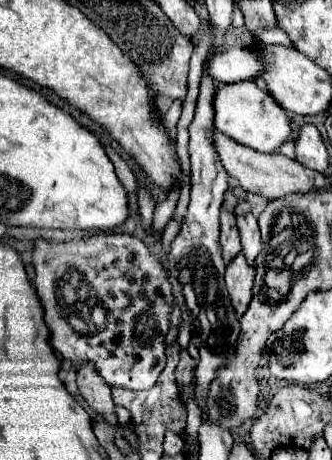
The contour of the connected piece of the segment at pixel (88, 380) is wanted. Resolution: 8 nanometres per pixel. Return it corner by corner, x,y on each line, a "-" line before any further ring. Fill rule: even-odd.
75,365
75,371
77,371
79,393
83,395
87,405
91,409
99,411
101,415
105,415
109,425
115,427
117,417
115,417
115,411
113,411
109,385
103,381
103,377
99,377
99,373
95,373
95,369
91,369
91,365

